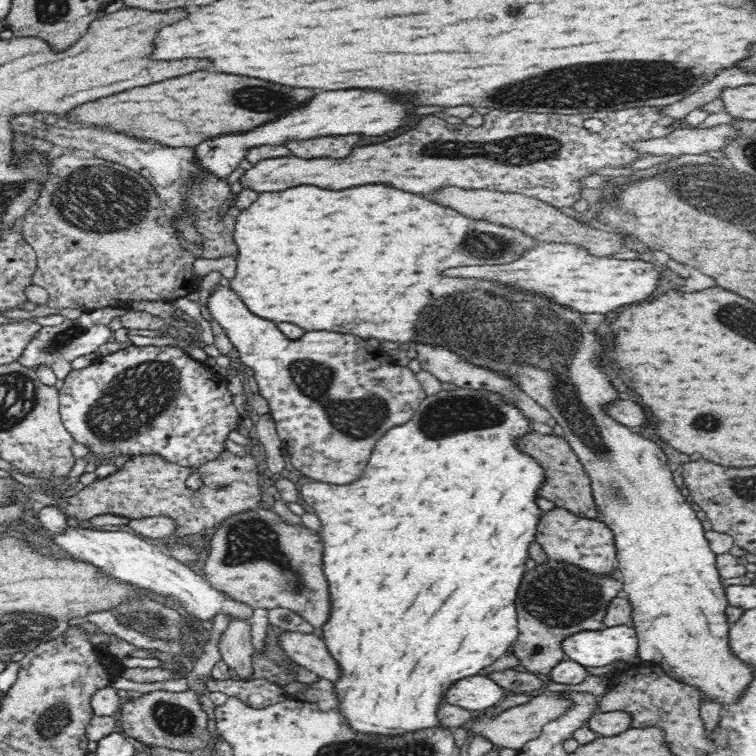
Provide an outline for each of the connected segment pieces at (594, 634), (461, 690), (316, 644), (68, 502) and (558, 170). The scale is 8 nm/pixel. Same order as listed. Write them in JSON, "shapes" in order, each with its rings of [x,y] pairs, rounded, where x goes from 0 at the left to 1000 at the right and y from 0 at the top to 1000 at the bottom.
{"shapes":[[[[810,827],[794,835],[771,835],[743,847],[750,873],[757,873],[770,882],[794,884],[811,878],[812,876],[832,877],[839,881],[848,876],[843,862],[841,833],[827,827]]],[[[632,892],[604,899],[586,918],[586,929],[636,944],[642,937],[661,929],[665,910],[646,893]]],[[[377,835],[369,843],[370,858],[398,882],[440,903],[450,897],[451,882],[440,873],[431,851],[425,844],[397,836]]],[[[299,594],[284,607],[265,615],[261,623],[266,643],[254,647],[251,618],[225,612],[209,602],[176,603],[152,626],[128,634],[99,655],[75,656],[75,664],[86,680],[102,688],[118,688],[128,680],[153,680],[171,688],[222,683],[233,689],[230,706],[239,714],[341,669],[347,651],[341,639],[341,616],[333,602],[315,603]]],[[[856,140],[815,146],[813,148],[796,148],[790,152],[799,163],[794,175],[780,175],[772,169],[772,160],[784,151],[720,151],[698,148],[668,148],[656,144],[640,148],[640,164],[626,169],[614,164],[593,164],[577,153],[563,153],[550,164],[550,169],[540,172],[537,177],[511,185],[505,190],[492,193],[474,193],[466,198],[460,209],[439,212],[439,209],[362,209],[347,212],[328,224],[323,233],[315,238],[315,250],[328,249],[339,254],[368,254],[397,243],[413,243],[431,251],[452,251],[479,243],[519,243],[534,254],[545,257],[571,257],[587,246],[606,246],[622,251],[659,251],[659,254],[683,254],[693,259],[706,261],[738,275],[757,272],[770,262],[770,243],[767,238],[786,231],[788,225],[796,222],[823,222],[854,202],[843,201],[837,189],[849,185],[870,184],[890,175],[889,165],[896,159],[876,151],[876,142]]]]}

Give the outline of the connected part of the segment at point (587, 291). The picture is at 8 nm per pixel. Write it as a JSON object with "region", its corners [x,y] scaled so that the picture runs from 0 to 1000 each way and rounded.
{"region":[[[714,320],[677,349],[598,354],[587,362],[611,368],[643,368],[683,378],[696,386],[709,386],[754,405],[772,415],[804,415],[825,402],[854,397],[870,378],[872,356],[849,343],[821,344],[812,340],[783,339],[778,331],[759,323]]]}

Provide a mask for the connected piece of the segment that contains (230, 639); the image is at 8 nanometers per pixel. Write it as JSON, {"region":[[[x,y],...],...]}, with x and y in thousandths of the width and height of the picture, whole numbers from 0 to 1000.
{"region":[[[307,820],[303,823],[302,831],[291,839],[291,848],[288,848],[288,857],[292,872],[296,873],[306,892],[315,894],[320,901],[332,899],[329,894],[333,892],[333,878],[336,878],[336,868],[339,865],[332,847],[333,828],[327,820]]]}

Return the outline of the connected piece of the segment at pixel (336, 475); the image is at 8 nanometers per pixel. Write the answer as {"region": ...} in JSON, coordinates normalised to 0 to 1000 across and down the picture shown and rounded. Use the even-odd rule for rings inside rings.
{"region":[[[298,373],[282,384],[272,405],[280,421],[299,438],[316,466],[319,479],[336,489],[343,520],[354,530],[376,601],[384,601],[384,611],[406,636],[452,642],[474,635],[487,614],[497,582],[519,565],[537,561],[563,524],[542,487],[521,484],[503,458],[495,460],[474,444],[426,437],[402,439],[389,451],[376,444],[362,426],[333,418]]]}

